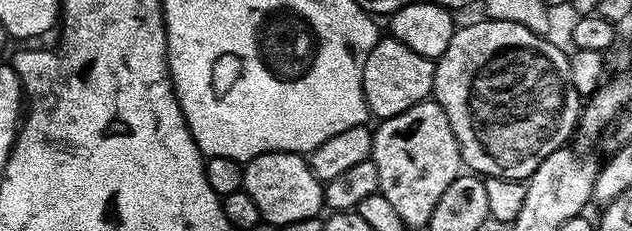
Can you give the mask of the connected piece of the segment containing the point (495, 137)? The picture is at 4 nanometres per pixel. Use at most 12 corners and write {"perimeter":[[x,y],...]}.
{"perimeter":[[522,23],[459,26],[434,65],[463,164],[529,179],[584,106]]}

